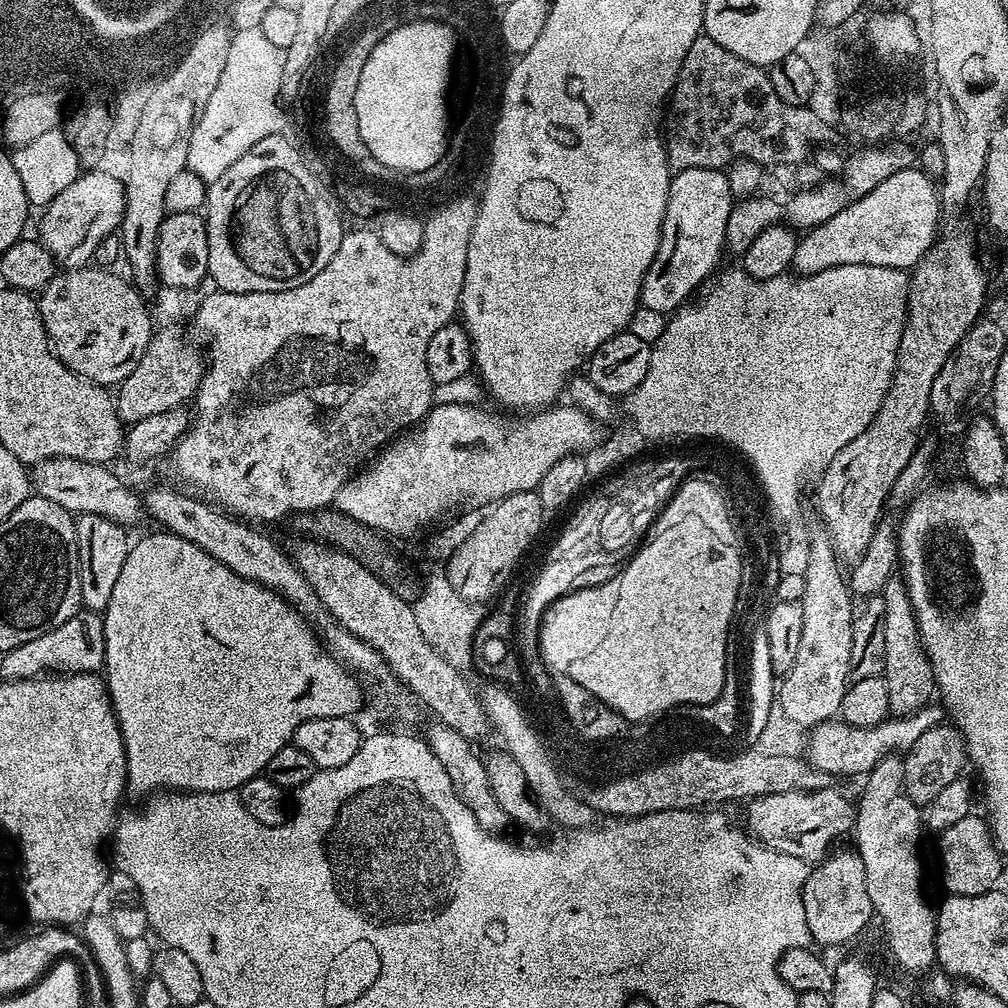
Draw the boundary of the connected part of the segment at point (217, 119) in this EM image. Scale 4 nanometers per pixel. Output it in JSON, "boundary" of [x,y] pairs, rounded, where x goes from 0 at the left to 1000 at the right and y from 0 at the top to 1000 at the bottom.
{"boundary":[[[258,27],[230,32],[220,77],[216,77],[216,85],[212,85],[212,93],[208,93],[208,101],[204,101],[204,109],[194,118],[188,133],[186,170],[196,173],[203,181],[215,179],[248,145],[256,145],[260,137],[281,132],[273,100],[278,67],[279,53],[262,40]]]}

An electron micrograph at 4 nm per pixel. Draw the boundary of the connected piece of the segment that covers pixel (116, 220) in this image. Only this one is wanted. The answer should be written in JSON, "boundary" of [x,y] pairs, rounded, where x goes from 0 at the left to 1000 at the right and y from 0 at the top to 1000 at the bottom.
{"boundary":[[[80,170],[79,175],[58,196],[43,207],[38,237],[61,267],[84,265],[94,255],[97,240],[112,233],[123,214],[123,183],[113,173]]]}

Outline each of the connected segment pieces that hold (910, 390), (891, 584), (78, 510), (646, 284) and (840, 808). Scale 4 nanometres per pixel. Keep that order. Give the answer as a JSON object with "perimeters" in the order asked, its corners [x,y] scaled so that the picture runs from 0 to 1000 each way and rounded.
{"perimeters":[[[[960,234],[930,237],[904,267],[901,314],[883,387],[875,395],[868,419],[855,427],[847,438],[839,438],[812,472],[810,504],[830,553],[852,557],[863,542],[864,532],[877,510],[881,488],[914,438],[913,424],[923,413],[923,383],[927,383],[927,375],[931,375],[931,367],[937,365],[938,355],[942,355],[950,339],[966,323],[981,294],[980,270],[972,263]]],[[[896,574],[881,575],[875,590],[877,593],[875,629],[879,629],[879,653],[875,670],[882,686],[884,707],[889,710],[901,709],[910,706],[924,695],[929,685],[926,663],[913,636],[911,617]]],[[[50,454],[37,460],[31,461],[30,480],[35,491],[46,494],[50,498],[55,498],[62,502],[62,506],[72,510],[101,510],[101,514],[109,514],[113,519],[120,522],[135,520],[139,515],[144,515],[145,509],[143,501],[138,491],[134,492],[117,473],[111,469],[110,463],[102,460],[90,460],[81,458],[77,454]]],[[[682,167],[668,174],[663,186],[661,210],[655,229],[655,243],[645,268],[641,268],[635,285],[635,302],[660,312],[670,311],[684,301],[687,289],[707,273],[706,268],[720,250],[720,220],[728,205],[728,195],[721,174],[713,167]]],[[[831,782],[747,790],[741,795],[742,803],[738,806],[740,824],[753,837],[784,847],[784,851],[796,851],[799,857],[809,859],[826,844],[825,836],[836,825],[844,826],[849,816],[849,798],[841,795]]]]}

